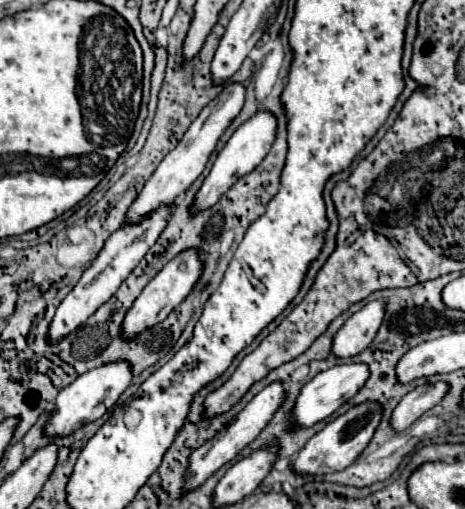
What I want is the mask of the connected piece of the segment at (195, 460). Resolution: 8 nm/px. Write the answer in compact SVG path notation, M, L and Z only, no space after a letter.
M273 381L271 385L267 385L263 391L259 391L247 405L245 409L229 423L225 425L213 439L209 439L203 447L195 449L195 453L191 453L191 471L195 473L193 479L187 481L187 489L197 489L203 481L207 481L207 477L211 477L219 467L223 467L225 463L229 463L235 455L239 455L239 451L249 445L261 431L263 427L271 421L271 417L275 415L275 411L281 407L281 403L285 401L285 387L281 381Z

